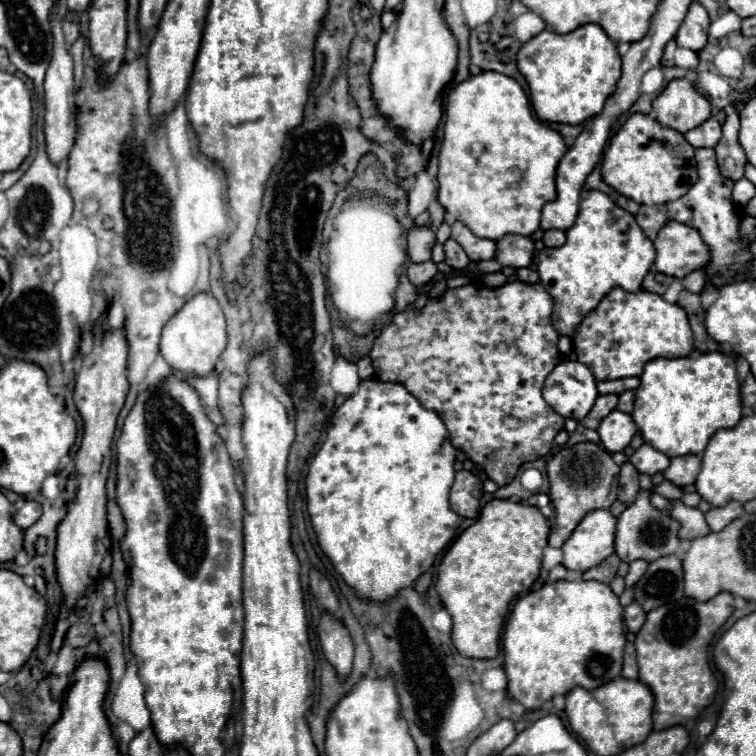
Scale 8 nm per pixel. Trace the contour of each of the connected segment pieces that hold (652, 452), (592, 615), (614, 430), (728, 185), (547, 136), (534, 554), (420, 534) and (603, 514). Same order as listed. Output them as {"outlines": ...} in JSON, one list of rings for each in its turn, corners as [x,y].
{"outlines":[[[[644,443],[640,449],[636,449],[636,451],[632,453],[630,463],[632,463],[640,473],[652,477],[654,473],[664,473],[664,471],[668,469],[668,465],[670,465],[670,459],[668,459],[664,453],[656,451],[654,447],[650,447],[650,445]]],[[[556,581],[520,597],[504,629],[504,671],[508,675],[510,699],[528,711],[540,709],[554,695],[566,695],[574,687],[588,691],[620,677],[624,655],[624,609],[612,589],[598,581]]],[[[612,411],[608,417],[604,417],[604,421],[598,427],[598,435],[600,435],[606,451],[610,451],[610,453],[624,451],[630,445],[636,431],[638,431],[638,427],[634,425],[632,417],[622,411]]],[[[698,149],[696,151],[696,163],[698,163],[698,183],[680,199],[664,203],[664,205],[640,205],[640,211],[636,215],[636,223],[642,227],[644,235],[654,241],[656,233],[660,231],[660,227],[664,225],[664,221],[668,221],[668,217],[676,217],[676,221],[684,221],[686,225],[692,225],[696,229],[700,229],[700,235],[704,237],[704,241],[708,241],[708,247],[712,249],[712,261],[704,267],[708,271],[708,279],[716,285],[722,287],[726,283],[736,281],[736,277],[728,277],[734,275],[736,271],[746,267],[744,277],[750,277],[750,263],[752,263],[752,255],[746,247],[742,247],[740,243],[740,235],[738,235],[738,221],[740,221],[740,213],[736,209],[736,205],[732,203],[732,187],[734,183],[724,179],[718,171],[716,165],[716,155],[714,149]]],[[[482,71],[456,85],[448,95],[444,139],[438,154],[438,201],[450,217],[462,221],[476,237],[498,241],[508,233],[532,235],[540,227],[542,205],[556,199],[554,177],[564,153],[562,135],[536,119],[524,89],[508,75]]],[[[492,499],[480,511],[480,517],[474,525],[470,525],[446,551],[442,563],[438,567],[438,583],[436,591],[452,617],[452,643],[460,655],[472,659],[494,659],[498,655],[500,645],[500,629],[506,621],[510,603],[528,593],[532,583],[540,575],[542,567],[542,551],[548,545],[550,525],[548,519],[540,513],[538,507],[514,501]]],[[[378,379],[364,381],[358,393],[334,413],[328,437],[308,469],[306,507],[320,549],[360,599],[384,603],[400,589],[414,587],[418,577],[432,569],[436,555],[455,538],[460,517],[448,505],[454,457],[456,449],[450,445],[440,417],[424,409],[402,385]]],[[[608,509],[588,513],[588,517],[584,517],[584,521],[580,521],[580,525],[574,529],[572,537],[562,545],[562,565],[578,573],[600,565],[614,553],[614,531],[616,519]]]]}

